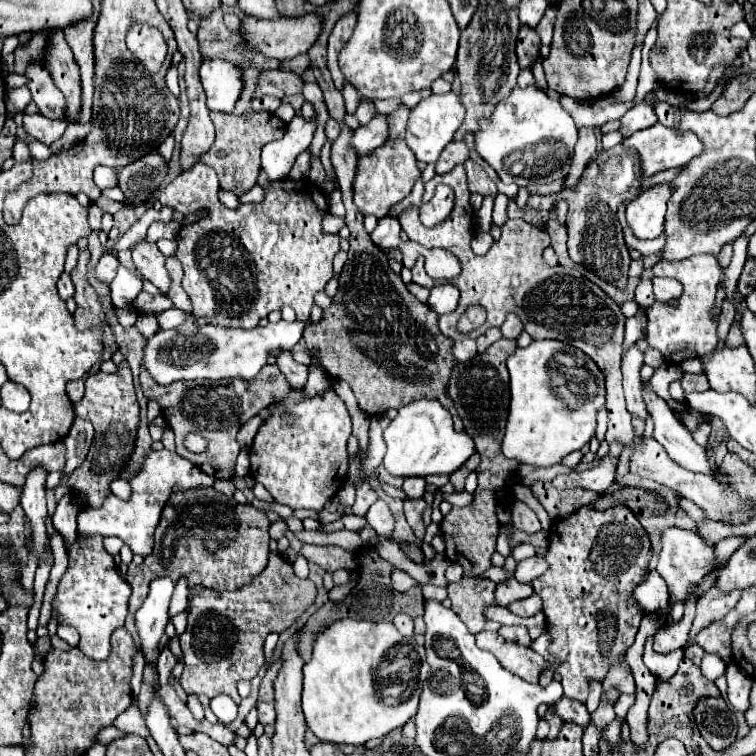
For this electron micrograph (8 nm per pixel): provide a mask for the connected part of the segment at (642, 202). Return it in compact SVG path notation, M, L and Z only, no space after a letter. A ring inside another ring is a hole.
M667 183L643 191L627 203L627 225L637 239L655 239L663 233L665 209L671 187Z

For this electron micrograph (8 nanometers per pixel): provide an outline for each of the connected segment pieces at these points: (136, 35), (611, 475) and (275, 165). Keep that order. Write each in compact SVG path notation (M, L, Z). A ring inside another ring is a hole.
M133 23L127 35L127 47L137 59L141 59L149 73L157 73L167 55L167 43L161 31L145 23Z
M609 453L599 459L599 465L585 471L575 471L569 475L557 475L551 485L555 489L591 489L595 493L605 493L613 481L615 481L615 469L617 469L617 457L611 457Z
M291 119L281 139L267 143L261 151L261 167L269 179L285 179L301 151L311 145L317 123L305 123L303 119Z

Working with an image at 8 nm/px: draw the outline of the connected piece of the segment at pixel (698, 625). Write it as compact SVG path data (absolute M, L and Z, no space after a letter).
M709 589L699 601L697 601L697 615L689 633L689 645L693 643L693 637L709 623L717 621L725 615L725 611L731 611L735 603L739 601L741 591L733 591L731 595L721 595L717 589Z

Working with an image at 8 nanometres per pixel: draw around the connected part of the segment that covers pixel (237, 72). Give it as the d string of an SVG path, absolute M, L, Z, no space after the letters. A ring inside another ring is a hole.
M205 59L201 65L201 85L209 111L231 113L243 91L243 73L235 61Z

